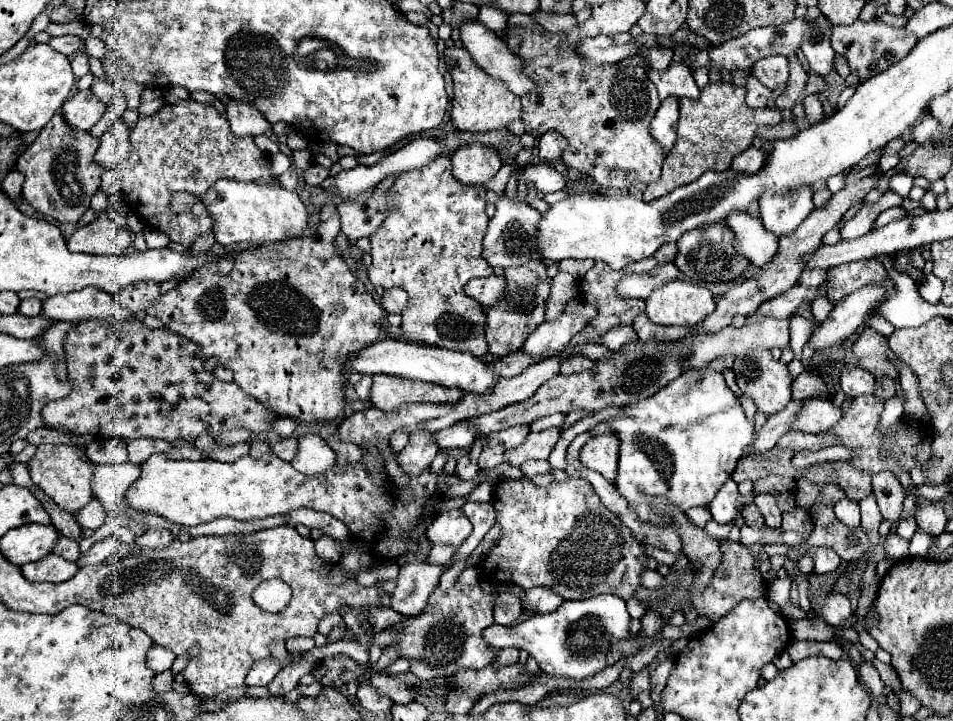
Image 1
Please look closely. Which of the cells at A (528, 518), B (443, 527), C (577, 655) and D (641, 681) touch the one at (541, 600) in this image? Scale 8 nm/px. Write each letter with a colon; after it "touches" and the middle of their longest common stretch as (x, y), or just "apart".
A: touches (548, 588)
B: apart
C: touches (545, 613)
D: apart

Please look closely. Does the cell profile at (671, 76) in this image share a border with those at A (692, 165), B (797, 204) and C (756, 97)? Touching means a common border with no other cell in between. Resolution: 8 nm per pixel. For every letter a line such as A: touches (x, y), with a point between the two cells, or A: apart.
A: touches (691, 98)
B: apart
C: apart

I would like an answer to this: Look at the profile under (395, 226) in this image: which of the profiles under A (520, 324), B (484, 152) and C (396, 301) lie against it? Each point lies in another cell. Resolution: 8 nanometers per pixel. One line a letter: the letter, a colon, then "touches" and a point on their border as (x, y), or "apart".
A: touches (484, 330)
B: touches (458, 180)
C: touches (404, 290)

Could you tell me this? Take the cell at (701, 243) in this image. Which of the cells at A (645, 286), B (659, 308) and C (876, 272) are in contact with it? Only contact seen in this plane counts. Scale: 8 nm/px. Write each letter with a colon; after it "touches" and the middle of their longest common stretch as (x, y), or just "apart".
A: touches (678, 268)
B: touches (694, 281)
C: apart

